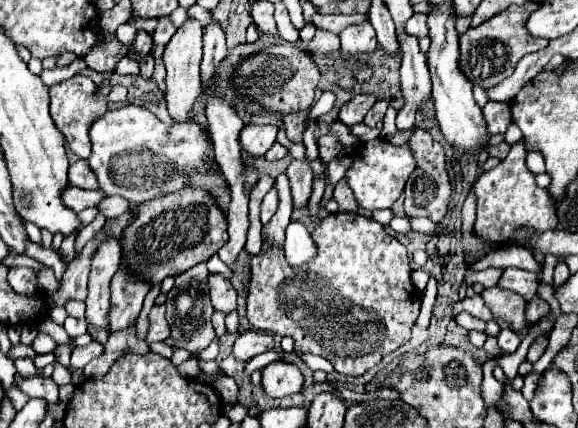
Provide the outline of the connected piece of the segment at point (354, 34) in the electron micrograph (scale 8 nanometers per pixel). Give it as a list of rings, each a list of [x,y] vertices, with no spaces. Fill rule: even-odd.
[[[363,22],[359,26],[347,26],[341,36],[341,60],[351,60],[363,54],[371,54],[377,50],[377,38],[373,32],[373,26],[369,22]]]

